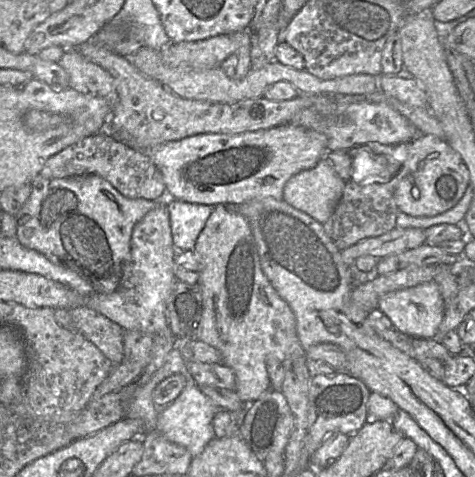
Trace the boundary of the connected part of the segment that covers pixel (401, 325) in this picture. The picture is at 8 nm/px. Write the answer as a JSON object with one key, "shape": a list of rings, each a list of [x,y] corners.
{"shape":[[[432,280],[386,294],[380,299],[378,309],[401,332],[417,338],[432,339],[436,336],[443,320],[445,301],[438,284]]]}

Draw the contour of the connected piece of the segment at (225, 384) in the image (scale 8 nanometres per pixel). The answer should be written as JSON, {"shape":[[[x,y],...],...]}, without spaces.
{"shape":[[[186,361],[186,369],[198,387],[214,387],[230,391],[236,390],[234,372],[221,364],[209,364],[195,361]]]}

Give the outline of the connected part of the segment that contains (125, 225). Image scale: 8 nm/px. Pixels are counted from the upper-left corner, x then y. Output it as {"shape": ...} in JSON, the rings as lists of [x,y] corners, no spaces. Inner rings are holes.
{"shape":[[[39,174],[30,185],[29,198],[15,215],[20,243],[43,254],[54,264],[77,272],[90,283],[94,292],[104,294],[114,292],[119,286],[123,266],[130,255],[134,226],[150,210],[166,202],[163,198],[157,201],[127,198],[98,175],[48,179]]]}

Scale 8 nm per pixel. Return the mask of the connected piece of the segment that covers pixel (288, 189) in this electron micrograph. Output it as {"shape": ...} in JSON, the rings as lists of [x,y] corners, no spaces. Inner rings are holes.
{"shape":[[[325,156],[313,168],[290,178],[284,186],[282,199],[324,224],[341,199],[344,186],[345,181]]]}

